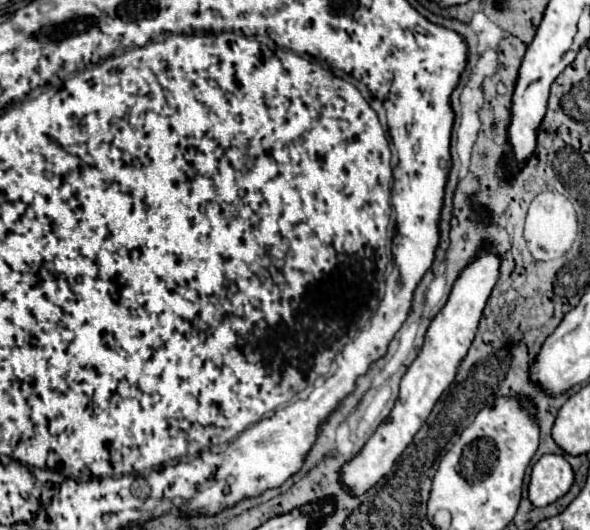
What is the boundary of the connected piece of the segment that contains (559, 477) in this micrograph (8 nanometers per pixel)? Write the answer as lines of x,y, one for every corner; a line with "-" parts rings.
543,455
531,469
529,501
545,507
563,497
573,483
573,469
563,455

